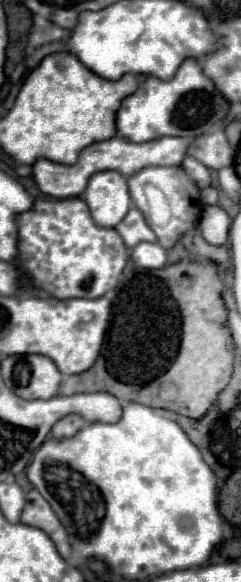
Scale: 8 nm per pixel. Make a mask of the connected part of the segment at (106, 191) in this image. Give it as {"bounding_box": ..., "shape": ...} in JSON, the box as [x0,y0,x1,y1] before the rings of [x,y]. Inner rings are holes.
{"bounding_box":[83,171,131,227],"shape":[[[99,171],[83,193],[91,215],[101,227],[115,227],[131,209],[127,177],[119,171]]]}

